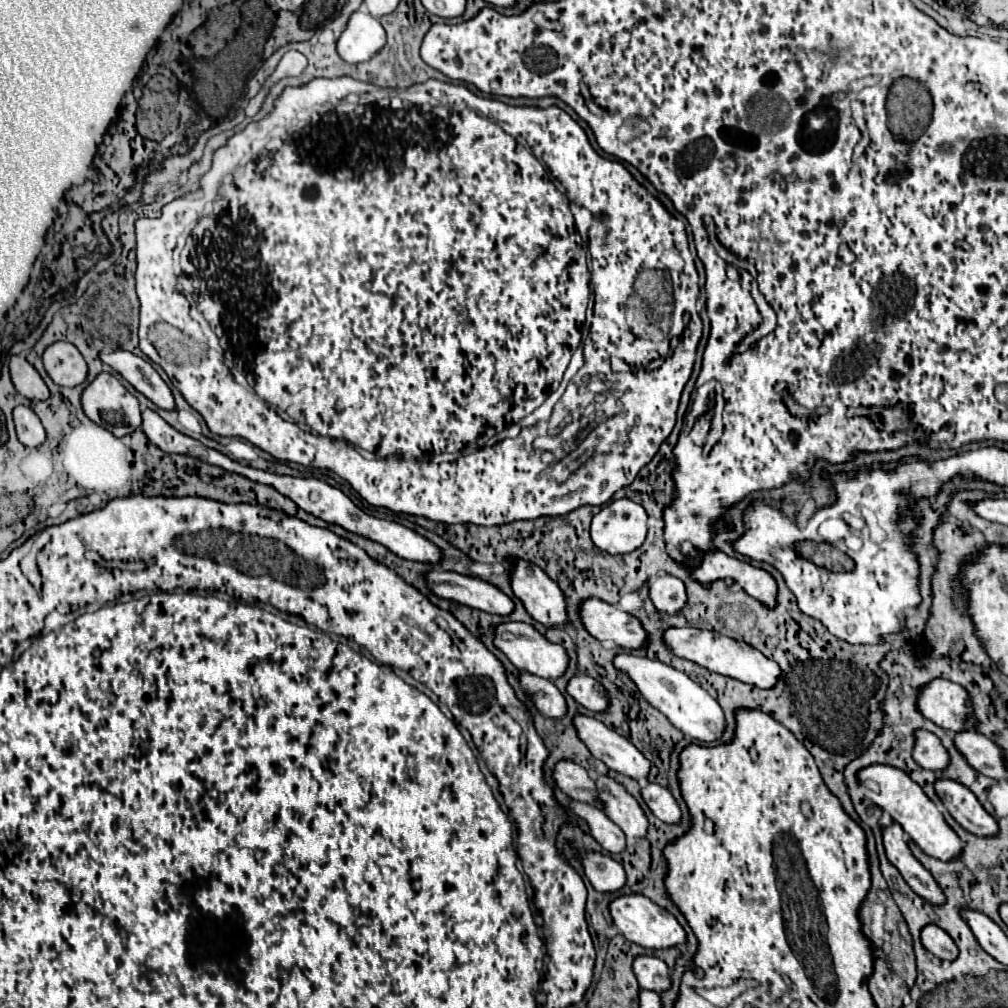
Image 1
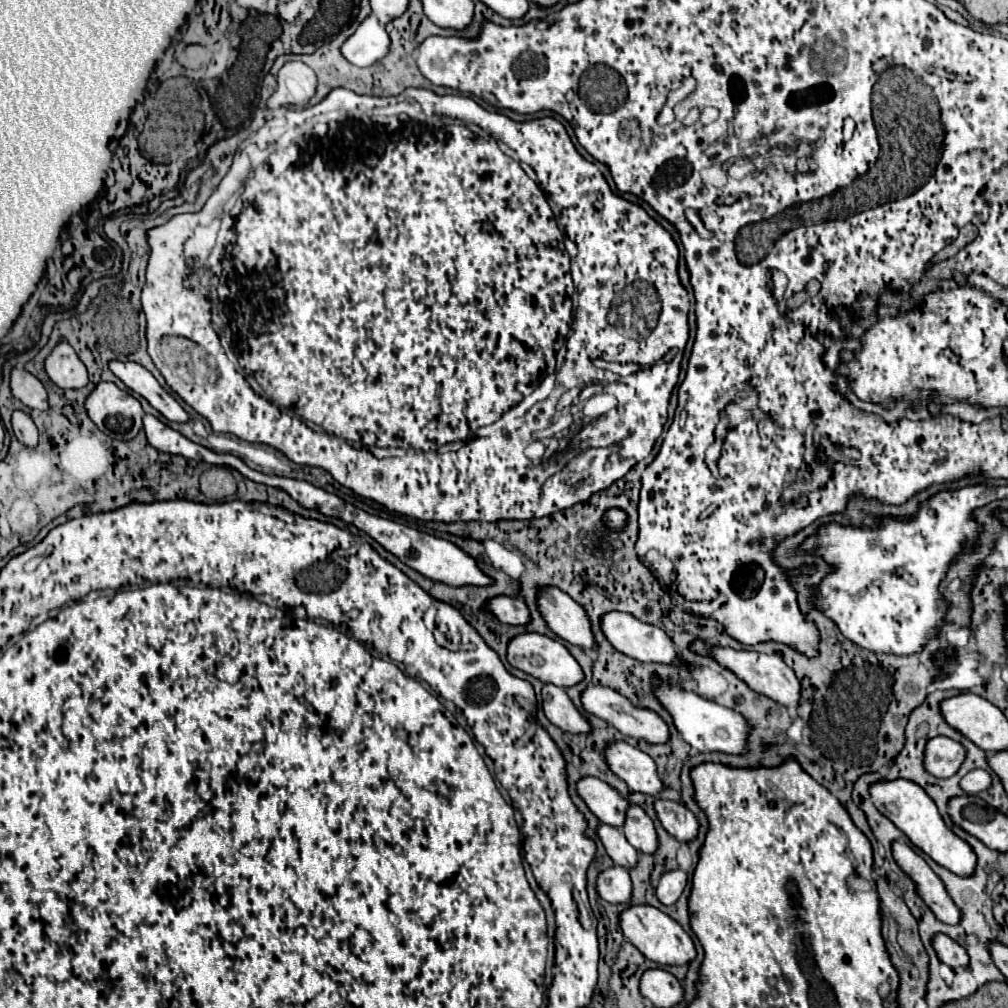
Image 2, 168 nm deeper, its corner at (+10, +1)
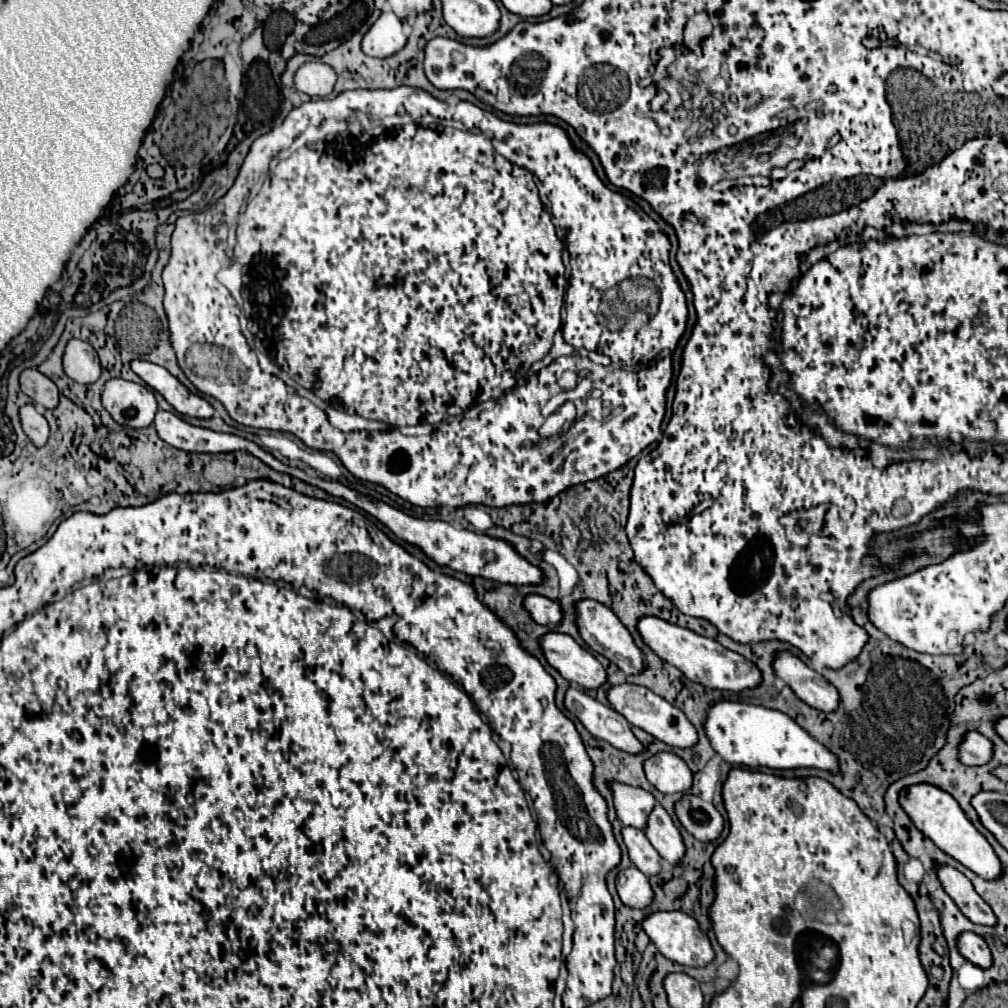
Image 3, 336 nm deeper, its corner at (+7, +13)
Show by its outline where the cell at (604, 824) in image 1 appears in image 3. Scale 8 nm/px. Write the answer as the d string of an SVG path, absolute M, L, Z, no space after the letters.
M624 827L624 829L622 829L622 837L624 837L624 843L626 843L626 847L628 847L628 853L630 853L632 863L634 863L646 877L658 875L658 873L662 871L662 857L660 857L658 851L650 845L648 837L646 837L640 829Z

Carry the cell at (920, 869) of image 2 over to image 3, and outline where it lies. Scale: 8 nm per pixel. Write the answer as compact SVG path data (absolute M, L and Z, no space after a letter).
M942 865L942 869L938 869L938 879L942 881L942 887L946 889L946 893L954 899L954 903L960 907L960 911L978 925L996 925L996 915L990 909L990 905L974 891L970 879L966 875L962 875L958 869L954 867L946 867Z

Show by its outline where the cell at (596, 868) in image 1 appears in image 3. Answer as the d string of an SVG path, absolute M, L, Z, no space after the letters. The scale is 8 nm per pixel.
M630 867L620 873L616 889L622 903L632 909L646 909L654 901L654 891L650 887L648 877L636 867Z

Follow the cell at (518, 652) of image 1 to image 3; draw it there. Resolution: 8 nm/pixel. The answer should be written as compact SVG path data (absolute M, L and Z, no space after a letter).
M546 633L542 647L548 663L560 671L560 675L584 689L598 689L608 681L606 669L598 659L582 649L570 635Z

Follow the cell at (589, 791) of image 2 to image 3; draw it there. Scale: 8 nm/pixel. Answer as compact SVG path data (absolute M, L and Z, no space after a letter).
M612 785L614 805L618 817L626 827L644 829L648 823L648 815L656 807L656 799L652 793L644 789L630 789L630 785Z

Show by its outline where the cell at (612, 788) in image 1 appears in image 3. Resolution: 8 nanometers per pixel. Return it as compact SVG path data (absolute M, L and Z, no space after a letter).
M658 805L654 813L650 813L650 825L646 827L646 837L664 861L668 861L674 867L680 865L686 853L686 845L682 841L678 827L674 825L672 817L666 813L662 805Z

